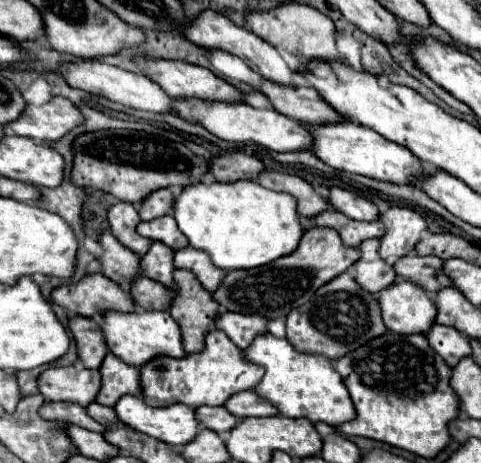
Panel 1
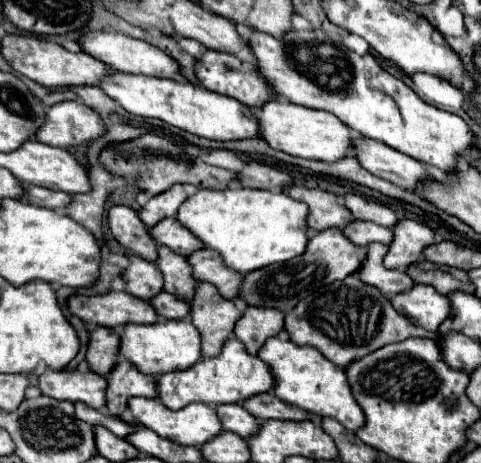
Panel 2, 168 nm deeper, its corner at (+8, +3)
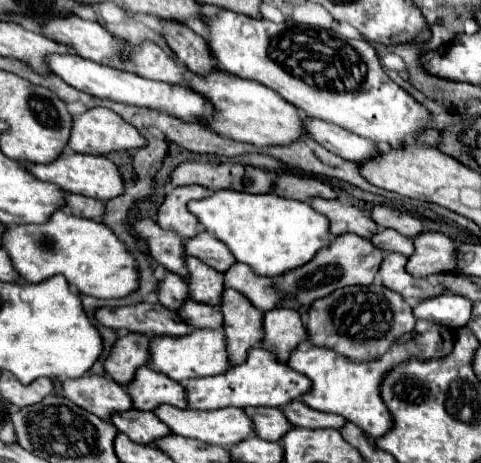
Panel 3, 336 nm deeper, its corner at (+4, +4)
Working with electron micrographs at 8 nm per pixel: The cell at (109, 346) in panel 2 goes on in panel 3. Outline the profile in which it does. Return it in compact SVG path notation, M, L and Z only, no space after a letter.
M124 334L112 346L110 356L104 360L104 372L118 384L126 386L136 368L148 364L148 336Z

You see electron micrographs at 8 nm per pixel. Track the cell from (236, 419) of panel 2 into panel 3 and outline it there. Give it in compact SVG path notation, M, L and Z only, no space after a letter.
M244 408L244 412L252 420L256 436L262 436L268 442L280 440L280 436L292 426L280 408Z

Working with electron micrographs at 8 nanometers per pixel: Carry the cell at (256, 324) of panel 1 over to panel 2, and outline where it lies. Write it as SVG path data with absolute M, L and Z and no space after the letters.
M248 307L236 323L234 335L246 345L250 355L258 355L266 339L276 337L280 331L284 331L284 315L278 309Z

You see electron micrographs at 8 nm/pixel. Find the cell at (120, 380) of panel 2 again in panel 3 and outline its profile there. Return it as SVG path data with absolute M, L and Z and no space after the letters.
M140 366L136 370L136 376L126 386L126 390L132 398L134 410L154 410L160 404L186 408L184 386L148 366Z

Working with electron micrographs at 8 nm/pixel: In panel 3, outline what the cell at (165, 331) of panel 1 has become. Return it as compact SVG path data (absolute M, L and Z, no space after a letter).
M194 328L186 336L152 336L148 348L148 366L156 372L170 376L176 382L186 382L190 378L214 376L228 370L228 358L224 356L224 334L220 330L198 330Z

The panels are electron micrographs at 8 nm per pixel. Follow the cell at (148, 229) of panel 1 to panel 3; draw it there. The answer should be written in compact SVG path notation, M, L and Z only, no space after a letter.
M200 230L192 238L184 238L184 252L188 256L202 260L204 264L212 266L218 272L228 270L236 260L232 256L232 252L220 240L216 240L212 234L208 234L206 230Z

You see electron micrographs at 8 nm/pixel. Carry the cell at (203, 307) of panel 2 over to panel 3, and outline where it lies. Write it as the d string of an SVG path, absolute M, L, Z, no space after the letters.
M224 290L222 302L218 306L222 312L226 352L232 364L242 364L246 352L252 346L258 346L262 340L262 312L252 306L240 292Z

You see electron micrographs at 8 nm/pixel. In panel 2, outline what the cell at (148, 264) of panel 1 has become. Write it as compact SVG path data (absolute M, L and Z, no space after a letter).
M160 245L156 265L164 273L164 289L182 301L190 301L196 289L196 279L186 257Z

